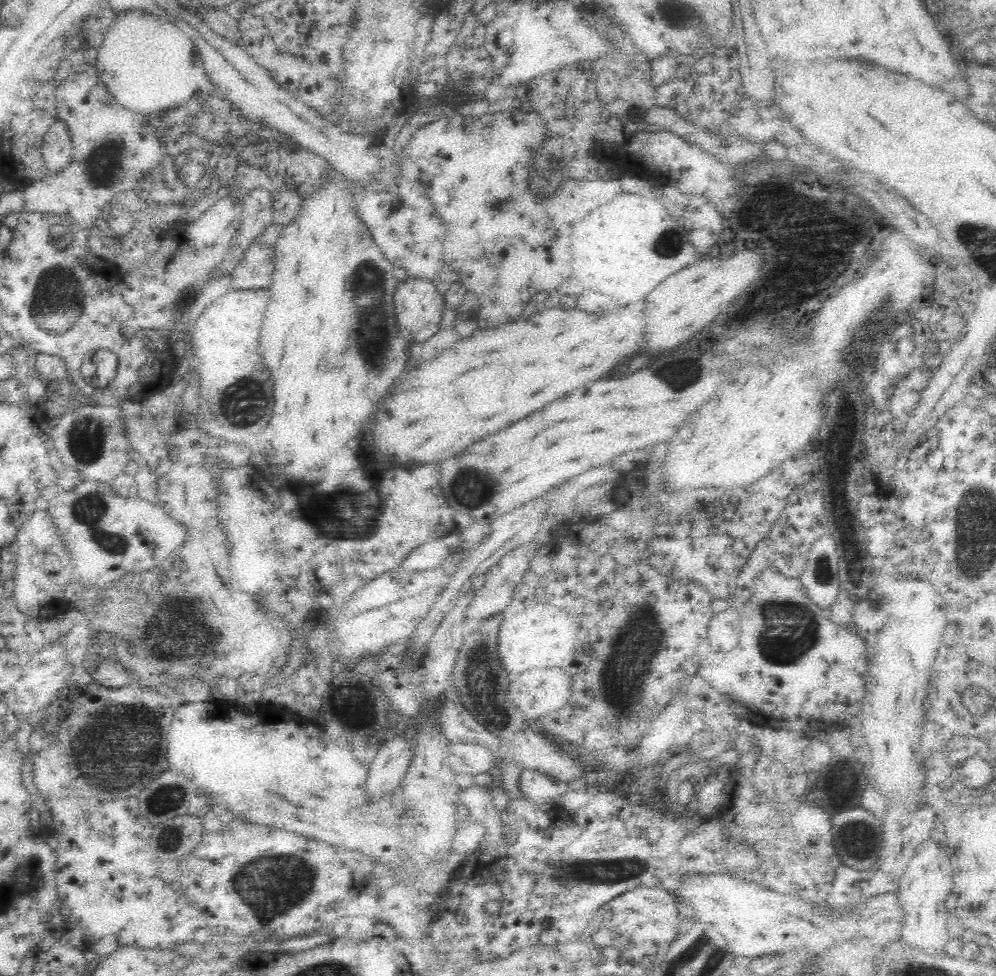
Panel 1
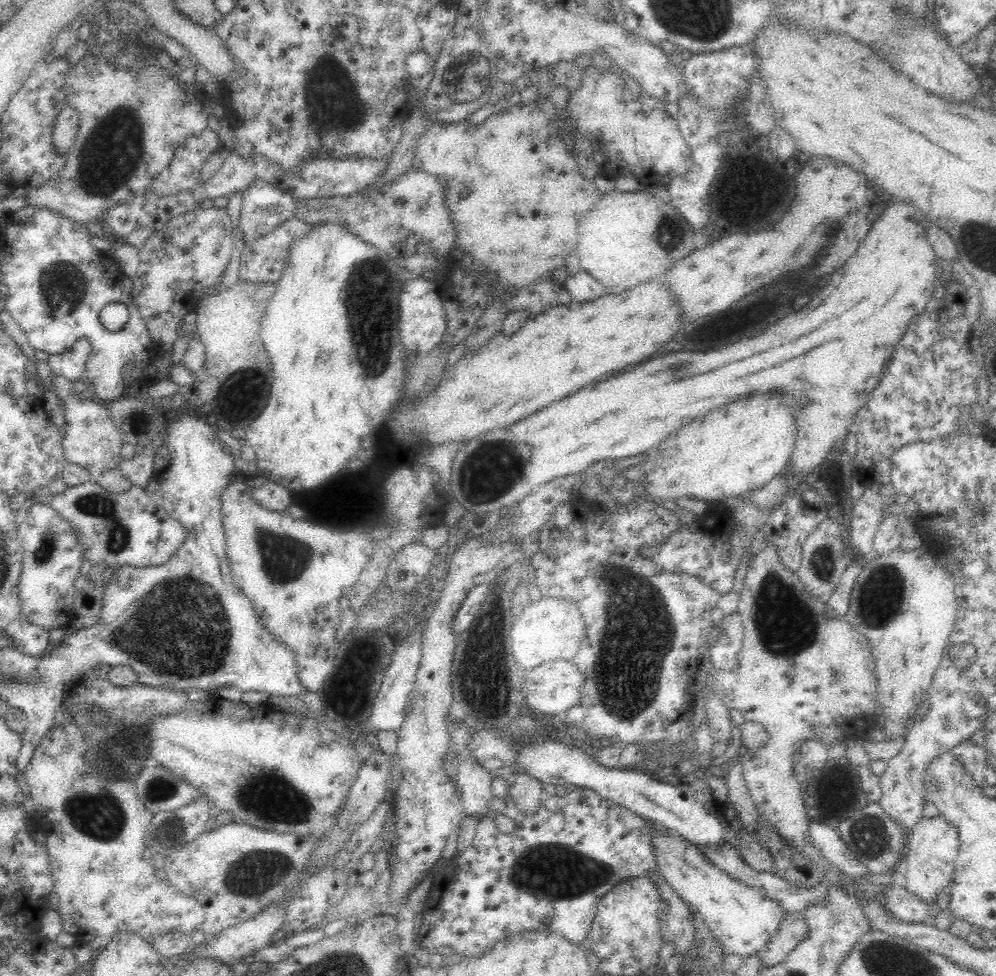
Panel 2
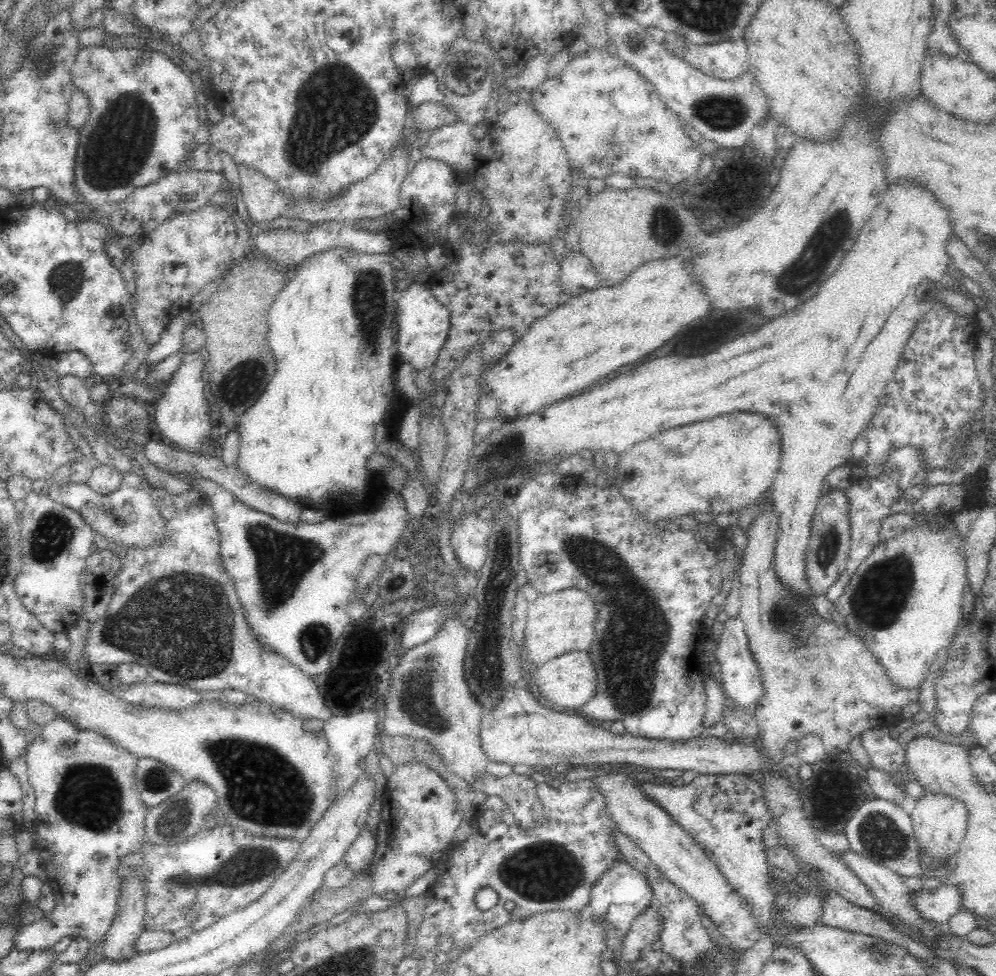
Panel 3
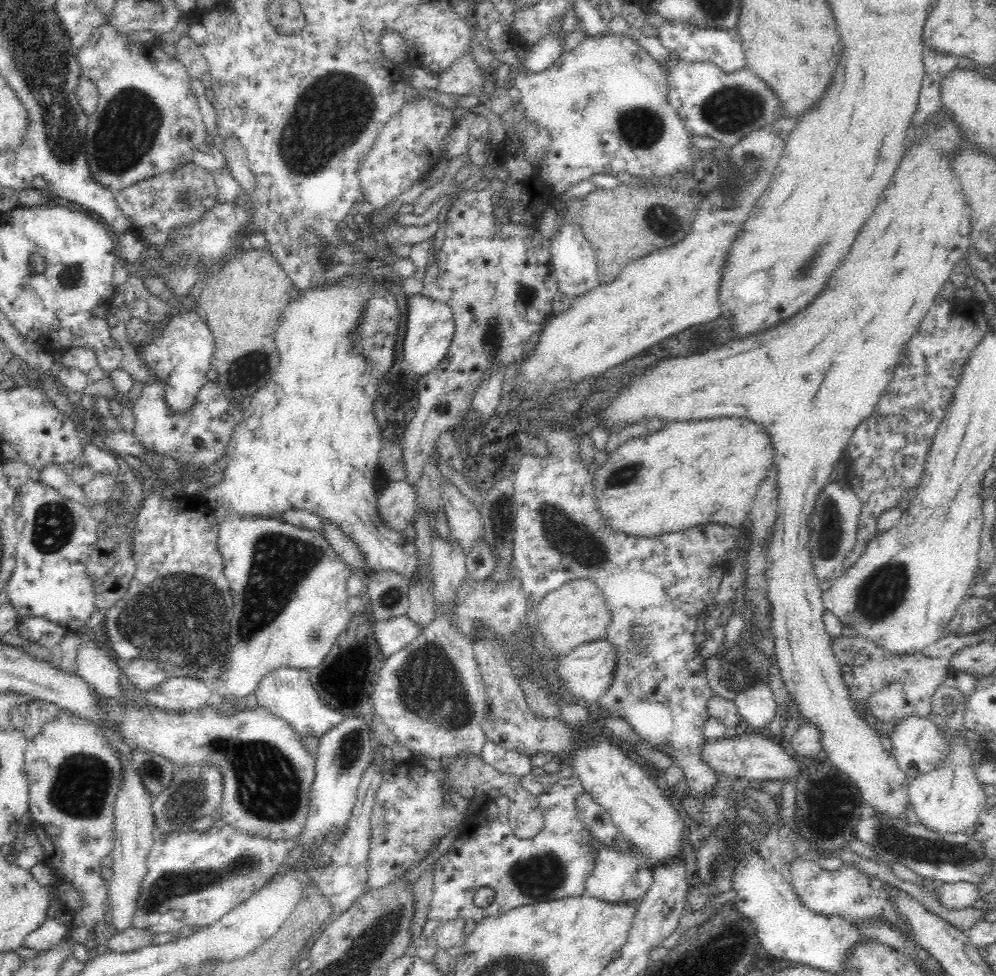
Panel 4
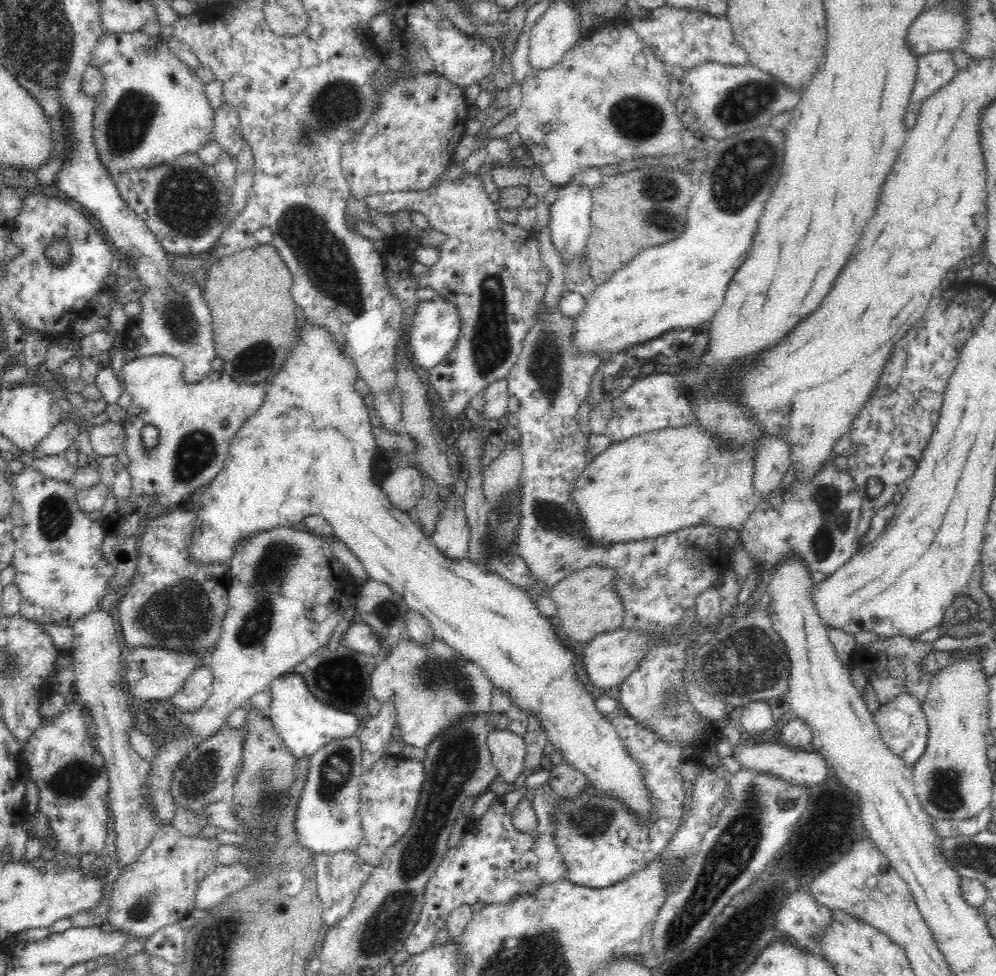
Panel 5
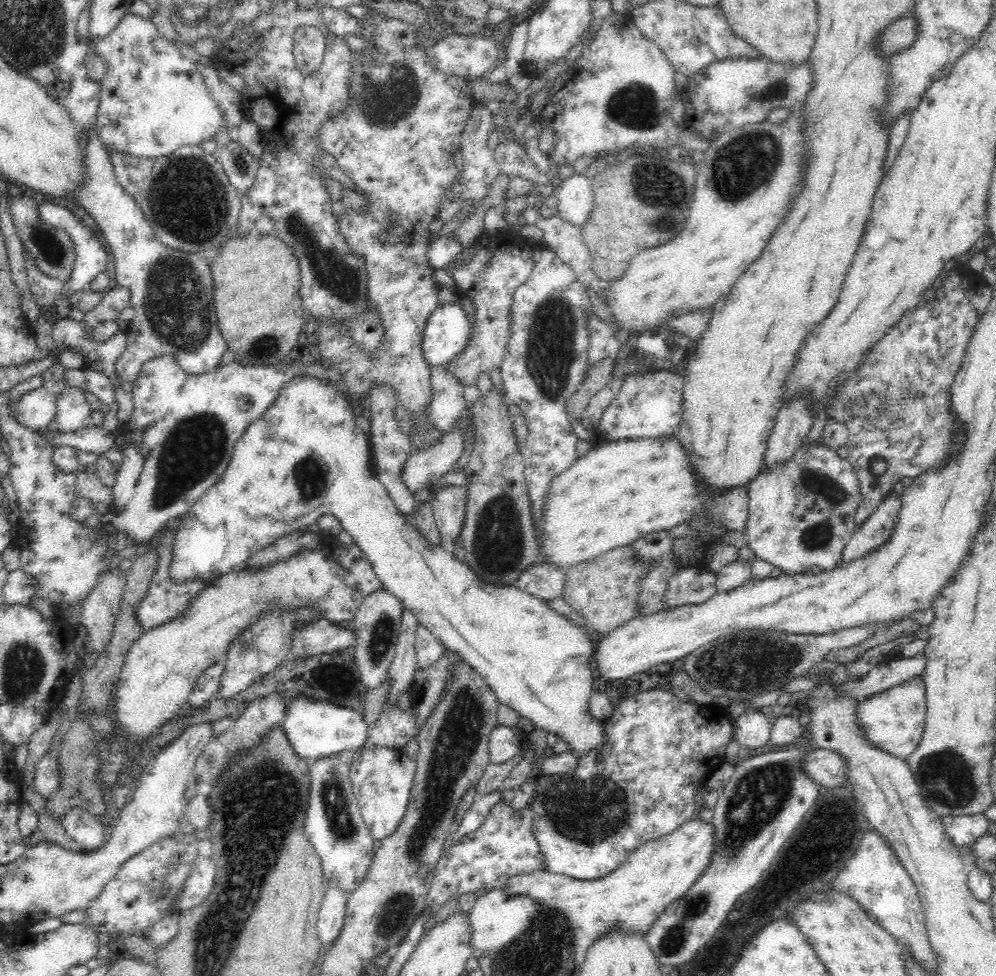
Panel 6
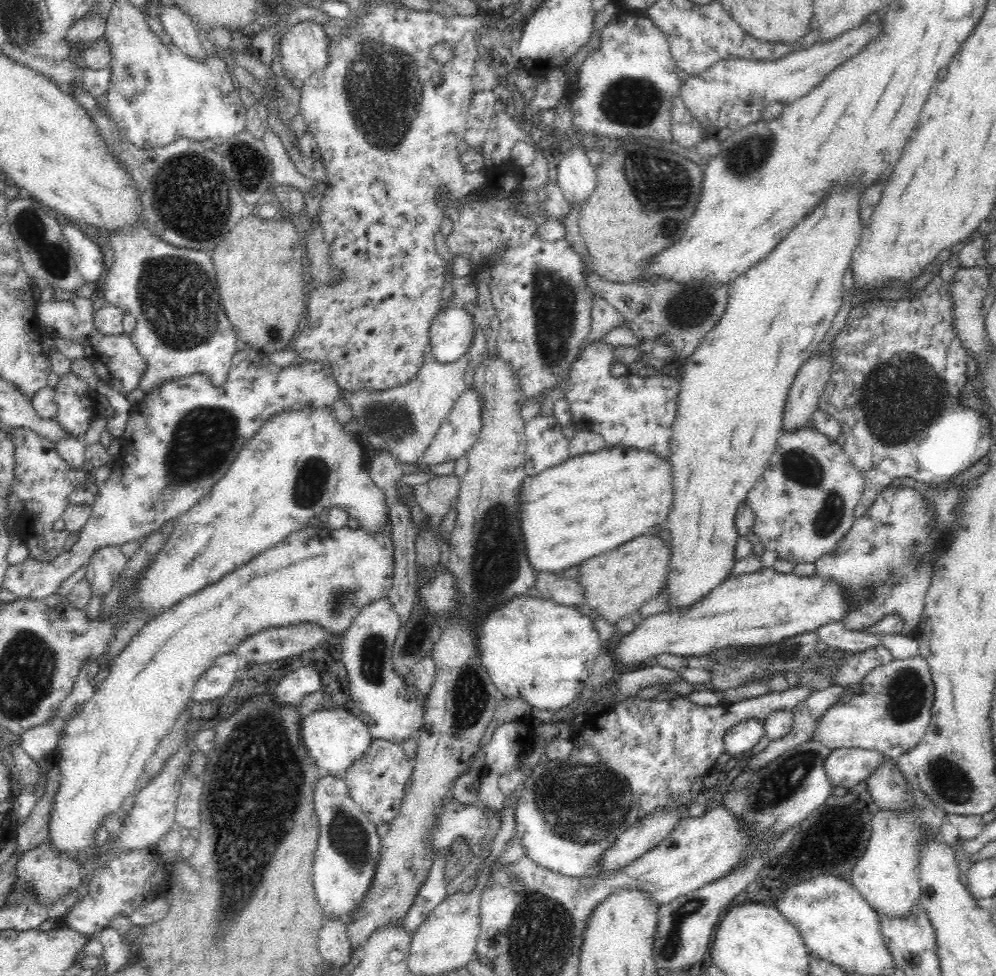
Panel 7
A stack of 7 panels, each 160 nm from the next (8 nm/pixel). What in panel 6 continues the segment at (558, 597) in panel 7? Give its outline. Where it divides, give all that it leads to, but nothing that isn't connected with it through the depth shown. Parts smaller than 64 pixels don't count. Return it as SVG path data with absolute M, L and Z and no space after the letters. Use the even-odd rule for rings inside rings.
M535 563L516 578L515 585L524 592L549 601L560 597L564 579L565 571L556 566Z

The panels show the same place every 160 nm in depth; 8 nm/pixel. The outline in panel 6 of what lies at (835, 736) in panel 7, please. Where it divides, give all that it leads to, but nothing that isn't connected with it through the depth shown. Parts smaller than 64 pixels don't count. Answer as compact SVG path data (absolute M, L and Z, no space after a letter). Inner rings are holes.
M918 677L893 686L885 692L872 695L857 708L859 723L868 742L896 758L907 760L917 749L925 729L924 681Z

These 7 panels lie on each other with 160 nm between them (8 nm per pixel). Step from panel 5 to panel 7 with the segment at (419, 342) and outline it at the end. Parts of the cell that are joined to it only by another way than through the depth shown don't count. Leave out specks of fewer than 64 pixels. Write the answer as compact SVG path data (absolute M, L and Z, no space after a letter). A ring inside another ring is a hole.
M462 305L442 306L432 318L429 332L429 356L450 364L466 355L474 336L472 315Z

